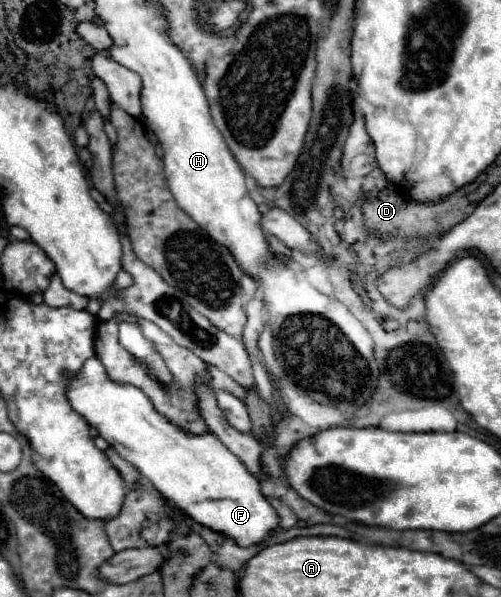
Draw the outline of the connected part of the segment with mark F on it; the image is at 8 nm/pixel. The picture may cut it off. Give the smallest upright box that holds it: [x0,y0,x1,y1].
[66,356,280,546]

